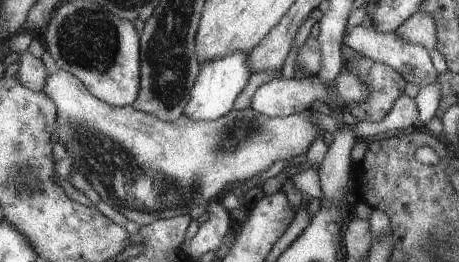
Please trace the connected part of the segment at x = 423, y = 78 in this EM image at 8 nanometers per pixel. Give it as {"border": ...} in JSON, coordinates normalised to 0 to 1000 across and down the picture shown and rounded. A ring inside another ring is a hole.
{"border":[[[791,84],[749,137],[749,160],[784,210],[861,260],[885,313],[911,321],[915,336],[939,324],[952,305],[954,279],[937,225],[937,195],[926,176],[880,160],[861,118],[826,126],[806,107],[800,84]]]}

